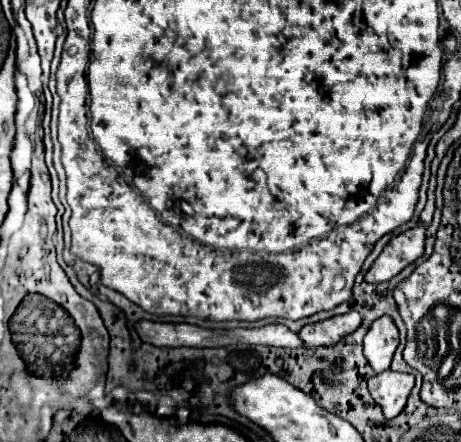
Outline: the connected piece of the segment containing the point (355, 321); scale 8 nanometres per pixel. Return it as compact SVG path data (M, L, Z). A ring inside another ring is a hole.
M348 312L342 316L334 316L322 322L306 324L298 334L304 340L306 348L318 348L318 346L334 346L340 342L340 338L352 334L362 324L362 316L358 312Z

